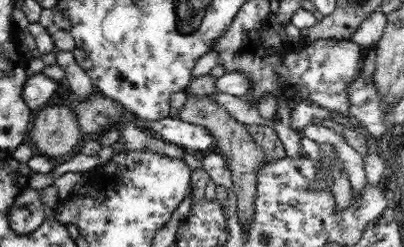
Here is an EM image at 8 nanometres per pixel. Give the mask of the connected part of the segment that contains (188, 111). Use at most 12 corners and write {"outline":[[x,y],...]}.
{"outline":[[209,95],[188,96],[182,121],[206,127],[228,165],[240,225],[256,213],[266,152]]}

